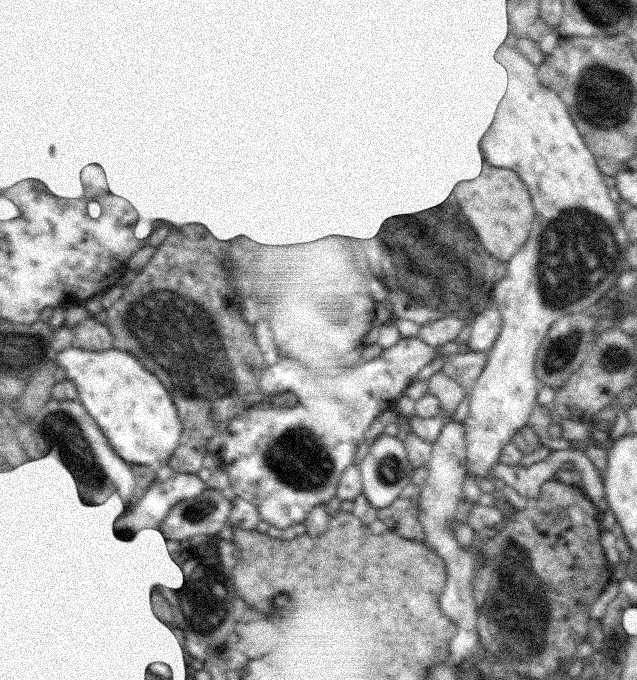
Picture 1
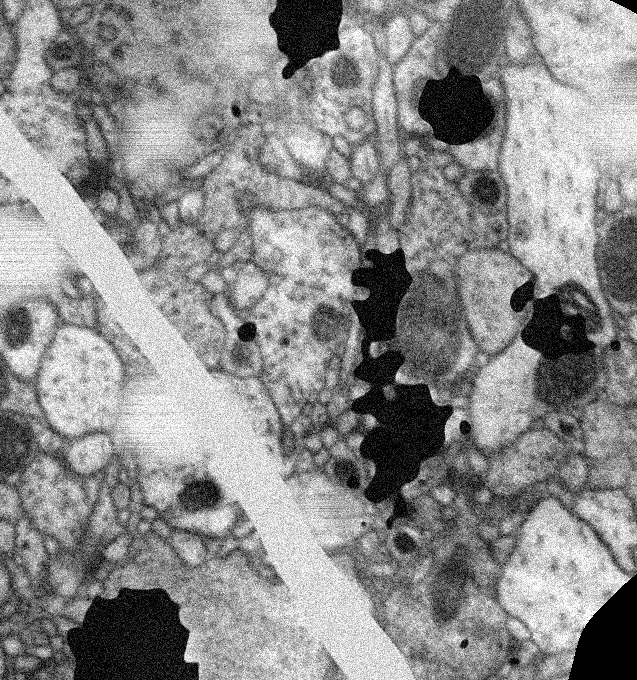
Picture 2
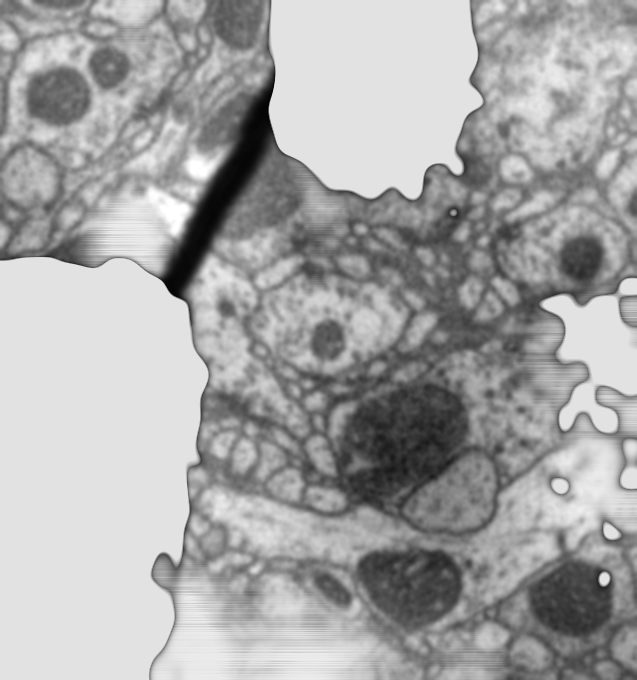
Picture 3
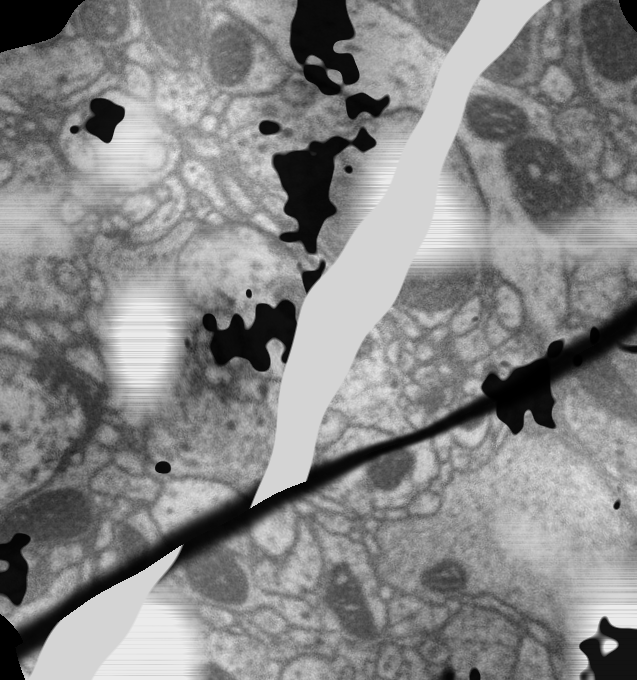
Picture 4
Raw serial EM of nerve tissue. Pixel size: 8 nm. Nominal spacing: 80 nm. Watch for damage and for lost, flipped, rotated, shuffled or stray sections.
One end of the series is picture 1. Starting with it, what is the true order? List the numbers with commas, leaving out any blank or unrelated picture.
1, 3, 4, 2

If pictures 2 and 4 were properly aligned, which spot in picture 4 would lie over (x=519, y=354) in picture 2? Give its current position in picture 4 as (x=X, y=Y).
(x=502, y=209)

